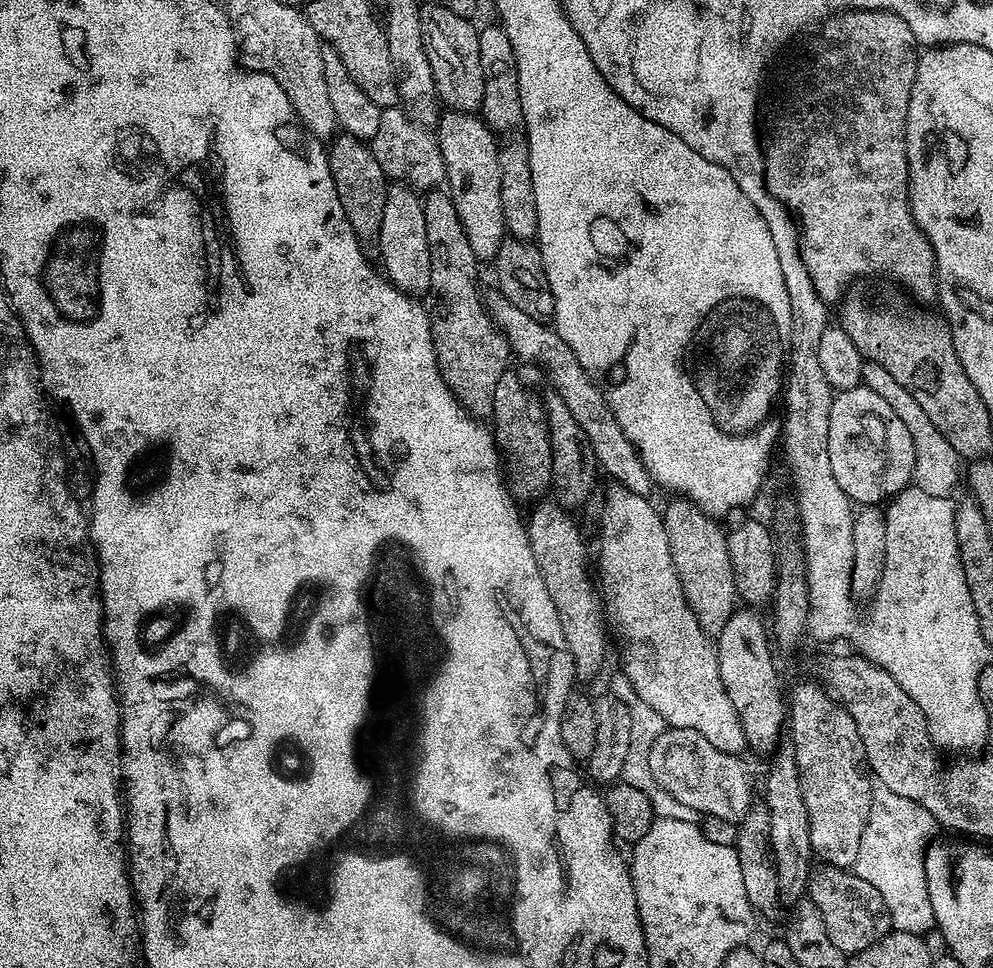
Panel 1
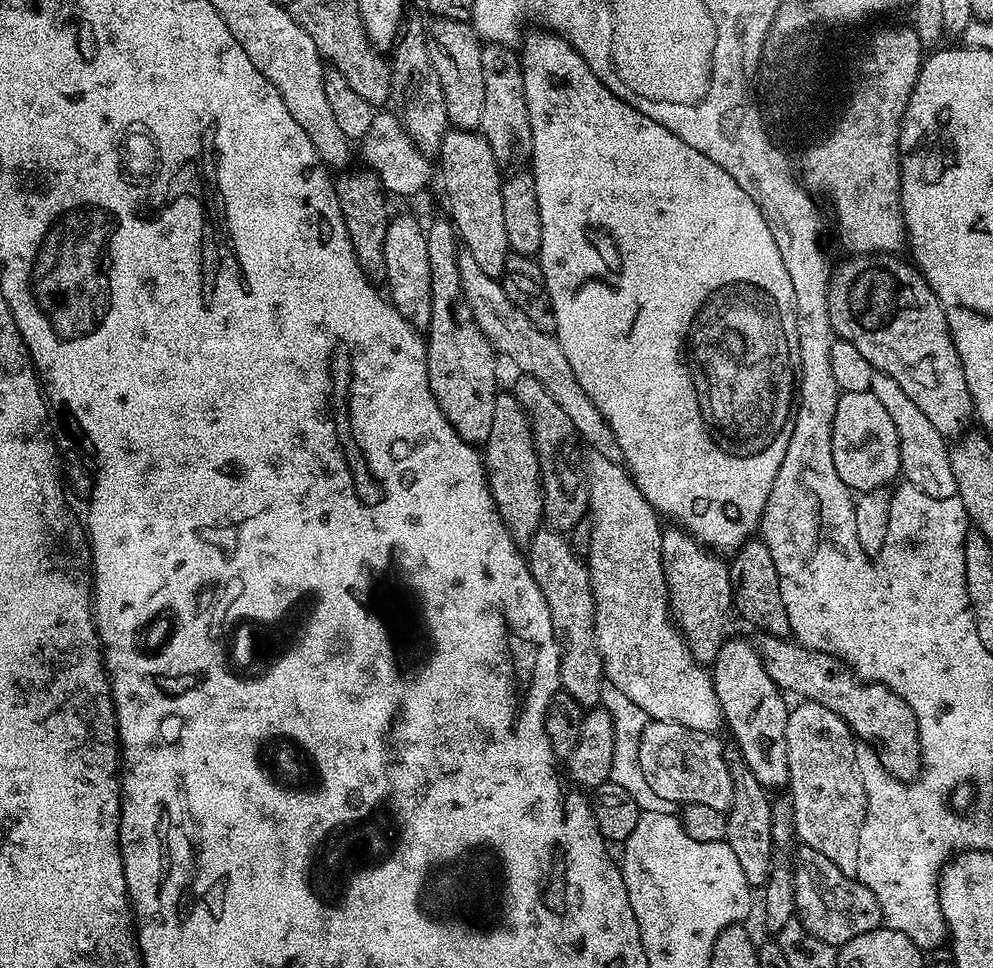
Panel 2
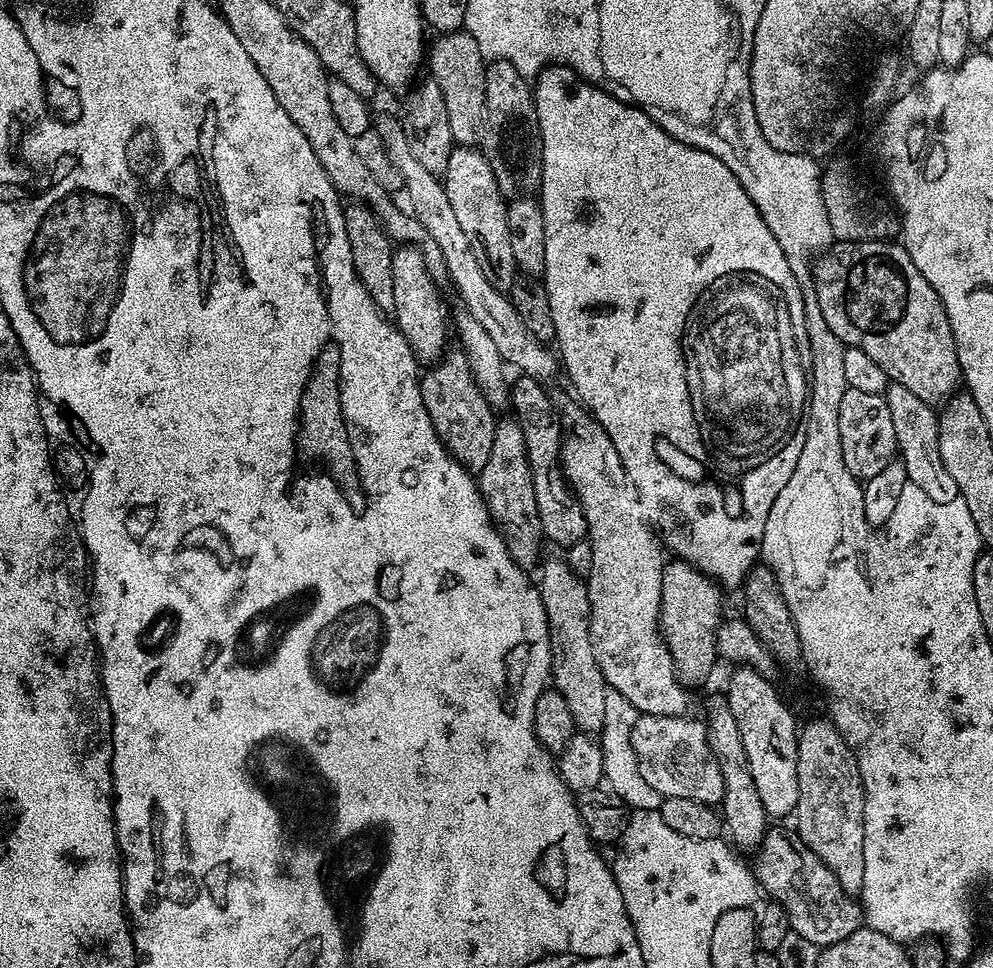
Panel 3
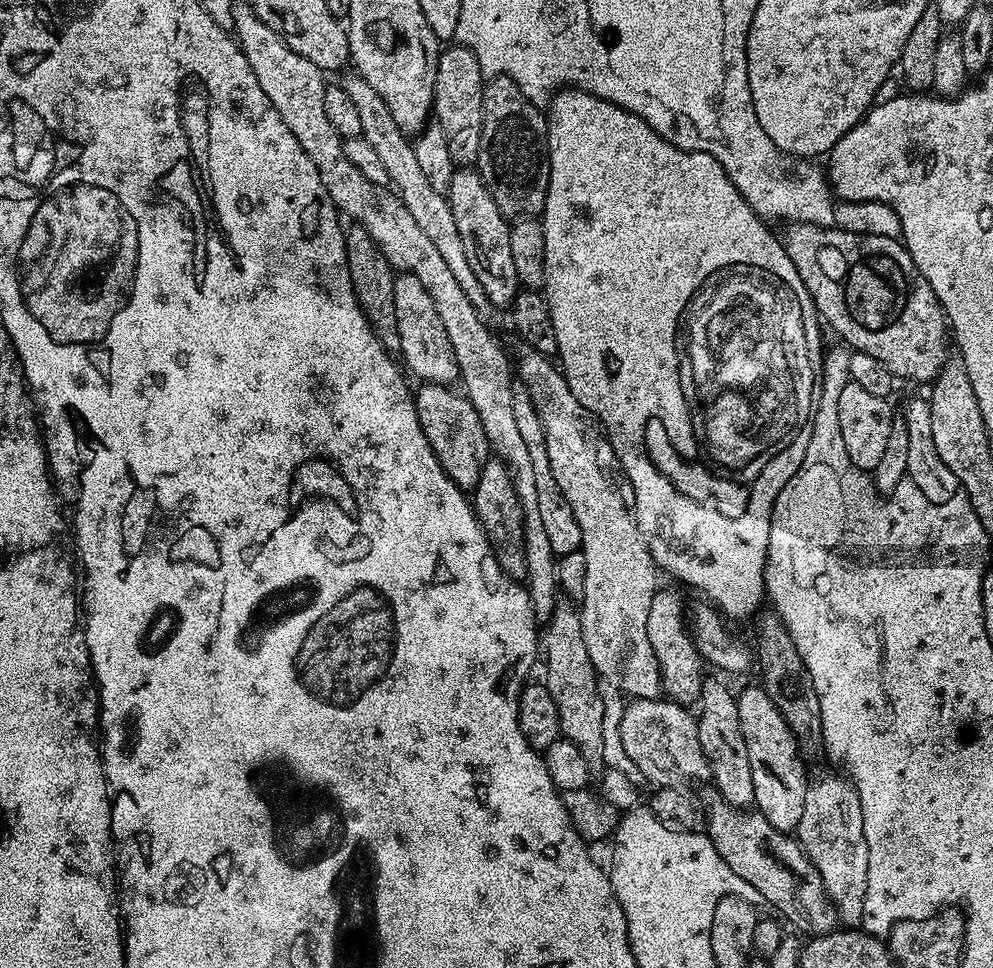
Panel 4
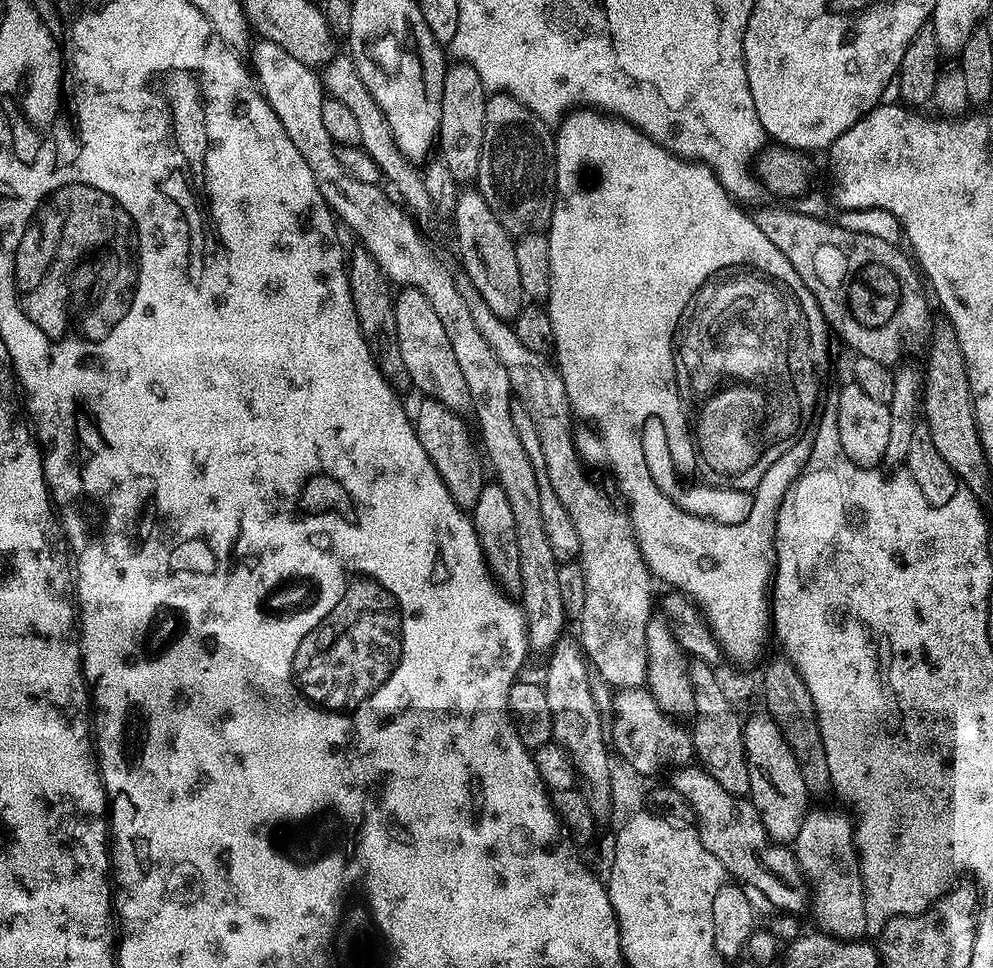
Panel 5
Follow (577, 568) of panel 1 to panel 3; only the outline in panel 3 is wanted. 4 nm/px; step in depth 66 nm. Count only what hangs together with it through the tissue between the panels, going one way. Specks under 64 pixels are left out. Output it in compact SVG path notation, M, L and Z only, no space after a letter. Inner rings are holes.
M545 559L539 565L540 580L538 576L538 587L542 598L542 606L546 610L548 637L552 647L552 675L550 680L556 691L562 694L562 698L566 698L566 706L570 708L570 714L576 723L577 729L581 732L596 734L599 733L600 727L604 725L604 705L608 685L604 682L604 675L598 666L598 658L594 654L594 646L590 638L588 586L581 577L574 574L574 570L570 570L567 559L547 560Z

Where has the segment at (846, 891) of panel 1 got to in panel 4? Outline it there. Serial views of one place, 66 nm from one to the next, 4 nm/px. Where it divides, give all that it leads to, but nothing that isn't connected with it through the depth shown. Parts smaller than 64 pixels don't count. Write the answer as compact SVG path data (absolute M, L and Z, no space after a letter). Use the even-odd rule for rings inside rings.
M719 792L703 793L702 807L706 817L706 835L722 854L722 862L738 874L738 878L754 886L757 897L773 904L785 921L812 936L823 936L837 927L836 912L828 902L822 878L800 847L795 835L774 830L761 812L736 808L726 802Z

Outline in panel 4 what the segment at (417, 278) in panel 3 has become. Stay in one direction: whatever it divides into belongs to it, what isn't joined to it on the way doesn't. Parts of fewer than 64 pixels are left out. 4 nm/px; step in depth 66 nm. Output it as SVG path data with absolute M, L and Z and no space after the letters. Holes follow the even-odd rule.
M397 275L394 282L394 318L398 318L398 352L404 355L406 368L408 363L407 371L412 371L417 381L426 384L455 385L460 379L460 371L454 358L454 346L450 346L450 337L446 335L446 326L442 326L434 298L430 298L429 291L422 282L418 282L418 278Z

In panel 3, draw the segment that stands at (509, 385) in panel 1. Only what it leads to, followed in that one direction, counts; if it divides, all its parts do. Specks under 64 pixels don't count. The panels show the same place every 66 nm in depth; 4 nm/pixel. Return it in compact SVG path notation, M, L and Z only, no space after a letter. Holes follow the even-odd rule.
M514 418L497 419L494 446L490 449L486 466L482 466L478 473L478 483L492 523L500 531L502 542L506 542L510 558L514 558L519 568L535 569L542 560L540 544L544 540L544 531L540 528L538 502L534 502L534 482L526 454L526 438L522 438L522 426Z

